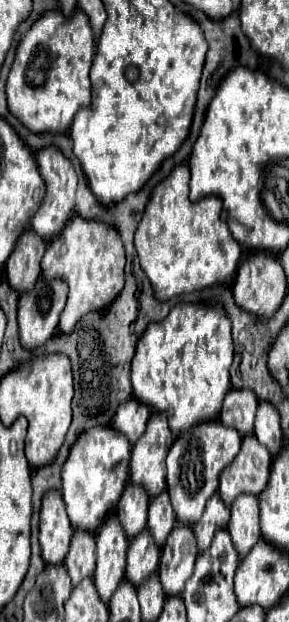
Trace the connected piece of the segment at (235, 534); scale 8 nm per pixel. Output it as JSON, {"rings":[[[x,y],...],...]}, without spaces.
{"rings":[[[243,494],[241,498],[237,498],[237,502],[231,504],[231,520],[227,530],[239,552],[239,558],[245,558],[261,538],[259,506],[253,494]]]}

